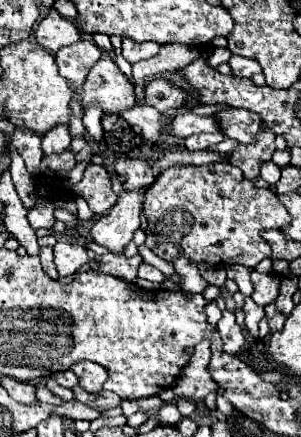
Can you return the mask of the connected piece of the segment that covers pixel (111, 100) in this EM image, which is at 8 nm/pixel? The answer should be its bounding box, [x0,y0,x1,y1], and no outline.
[79,55,135,115]

